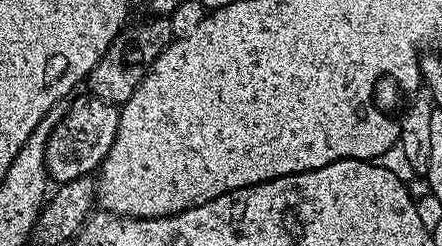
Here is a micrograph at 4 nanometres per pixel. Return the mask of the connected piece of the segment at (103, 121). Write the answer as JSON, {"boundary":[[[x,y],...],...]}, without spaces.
{"boundary":[[[92,94],[85,95],[75,95],[66,104],[64,118],[60,118],[60,122],[48,138],[46,170],[49,179],[55,185],[67,184],[81,176],[97,173],[102,167],[108,150],[112,150],[112,142],[116,142],[119,105],[105,104]]]}

